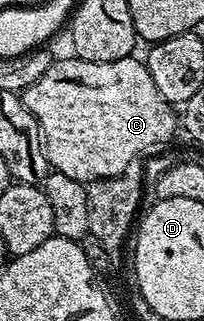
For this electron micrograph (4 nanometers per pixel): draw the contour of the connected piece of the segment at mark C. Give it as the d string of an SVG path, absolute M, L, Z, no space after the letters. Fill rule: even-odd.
M77 56L69 57L59 57L52 68L36 80L36 84L20 95L28 112L36 116L46 142L46 155L54 170L87 184L97 182L99 178L114 178L125 172L130 162L150 152L145 150L173 136L174 126L176 130L175 107L156 92L156 84L152 84L152 76L148 76L148 68L141 57L131 56L111 62L89 62Z

